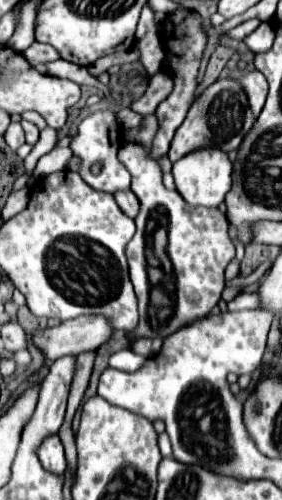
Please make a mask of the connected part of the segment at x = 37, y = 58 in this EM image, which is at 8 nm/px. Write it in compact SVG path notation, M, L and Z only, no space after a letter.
M35 41L31 47L27 47L25 51L21 51L21 55L35 67L39 63L47 63L47 61L55 61L59 59L59 53L51 47L51 45L45 45L45 43L39 43Z

